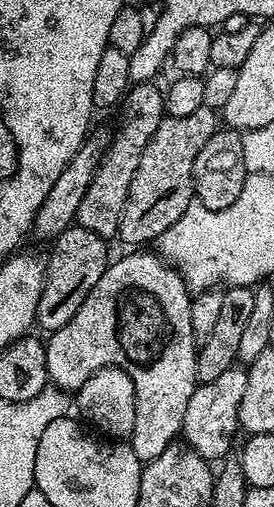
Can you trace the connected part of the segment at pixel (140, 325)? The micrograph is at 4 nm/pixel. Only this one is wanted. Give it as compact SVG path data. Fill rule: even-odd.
M136 252L133 258L120 258L109 265L98 284L86 296L82 308L74 312L74 320L51 331L44 351L46 368L53 387L65 392L79 391L85 380L84 362L92 364L122 364L122 369L134 380L134 428L130 435L132 450L141 463L153 462L166 448L181 437L186 416L186 404L194 396L196 387L196 351L198 343L190 324L193 295L183 278L163 258L148 252Z

